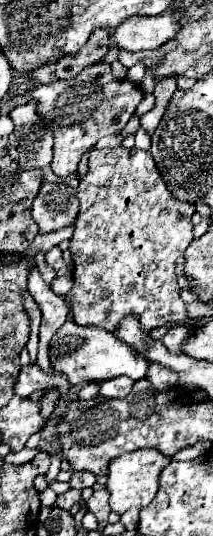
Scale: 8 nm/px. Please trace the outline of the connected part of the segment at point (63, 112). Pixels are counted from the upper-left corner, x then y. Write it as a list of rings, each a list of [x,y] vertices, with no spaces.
[[[96,63],[74,79],[52,81],[36,87],[32,91],[32,99],[38,103],[38,115],[54,133],[54,159],[50,165],[54,175],[66,177],[76,173],[80,157],[98,139],[122,133],[142,97],[142,87],[126,79],[116,79],[110,71],[110,63]]]

